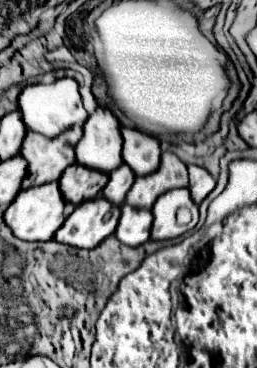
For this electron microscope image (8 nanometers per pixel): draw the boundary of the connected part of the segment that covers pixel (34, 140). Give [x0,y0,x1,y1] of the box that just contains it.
[21,126,81,188]

